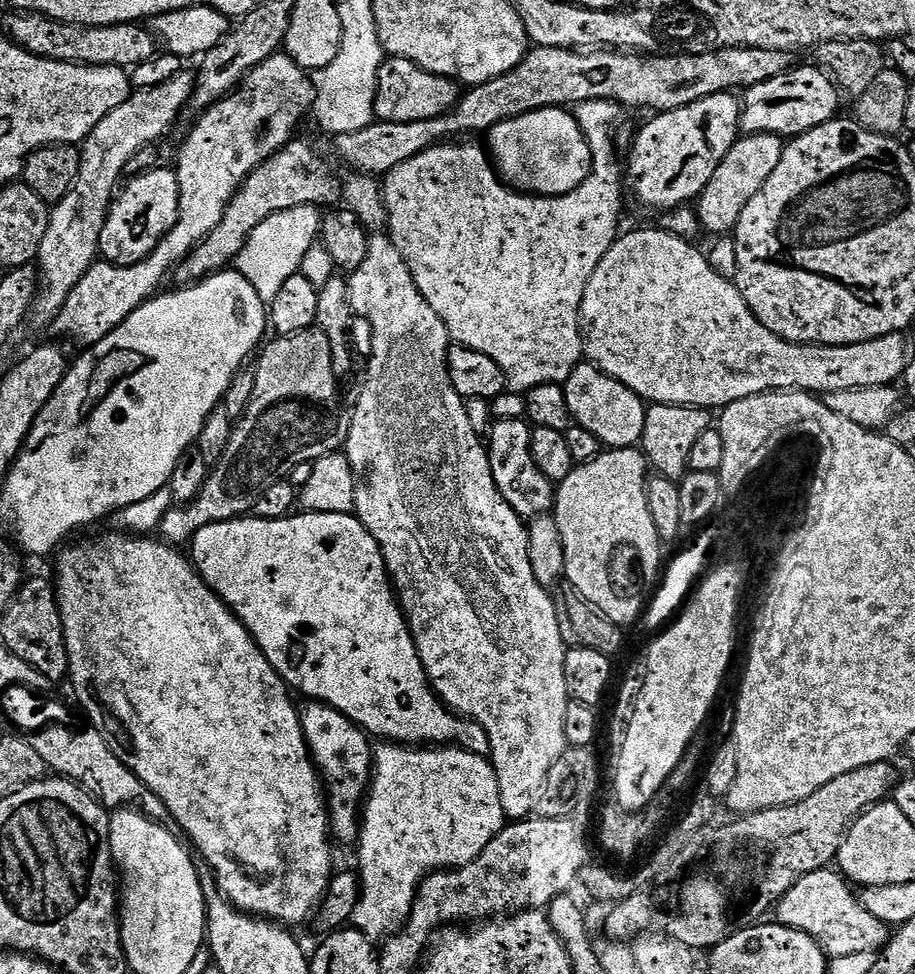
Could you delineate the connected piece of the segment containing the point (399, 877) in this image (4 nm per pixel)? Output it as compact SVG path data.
M384 742L375 749L374 767L372 769L372 782L368 795L362 805L362 823L360 825L360 901L354 906L354 914L350 921L351 927L359 929L374 942L383 941L385 938L397 933L408 922L408 915L412 912L412 903L416 901L416 891L420 889L420 883L430 872L437 870L451 870L460 868L463 864L474 862L486 846L506 827L506 817L502 810L502 794L498 790L498 778L496 769L492 767L492 761L488 756L479 756L476 752L467 752L459 746L405 746L399 742Z

